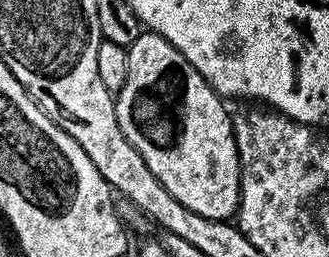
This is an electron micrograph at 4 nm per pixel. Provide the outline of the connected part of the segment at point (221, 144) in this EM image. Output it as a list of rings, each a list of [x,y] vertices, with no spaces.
[[[144,29],[138,41],[126,50],[126,81],[114,95],[118,125],[126,141],[138,149],[150,173],[158,177],[166,193],[170,193],[178,205],[190,209],[190,213],[198,213],[198,217],[231,220],[240,210],[240,148],[232,119],[224,108],[225,100],[166,37]]]

